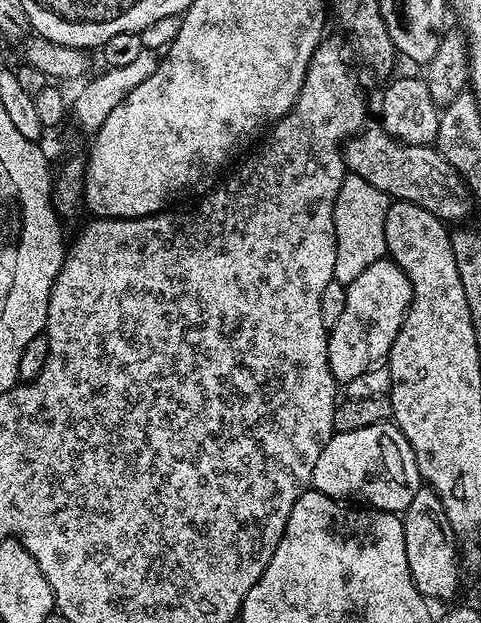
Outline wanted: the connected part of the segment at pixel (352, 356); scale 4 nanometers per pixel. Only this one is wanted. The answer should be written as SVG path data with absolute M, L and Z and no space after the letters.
M383 259L372 263L346 286L344 311L328 331L328 367L334 380L345 383L389 358L390 348L406 318L412 299L412 283L397 263Z

